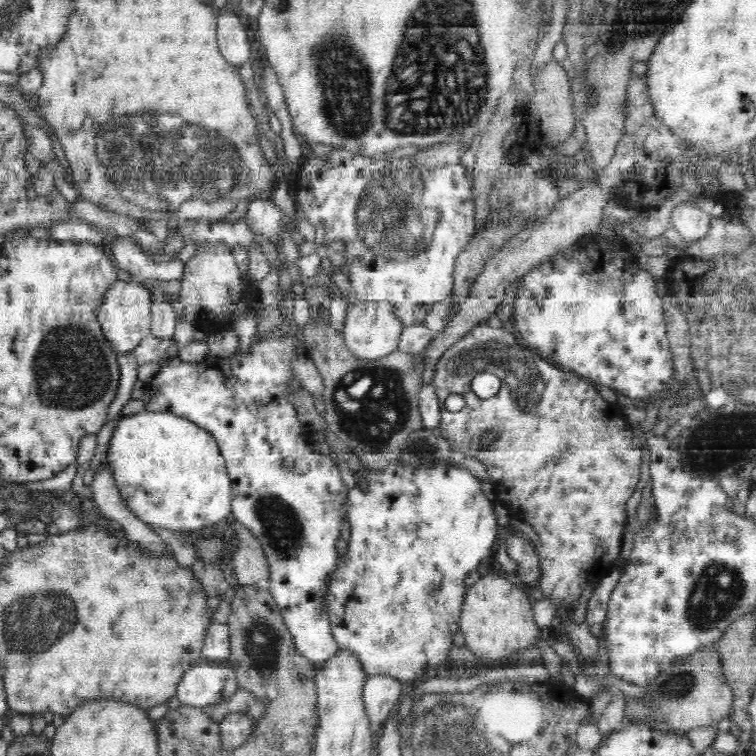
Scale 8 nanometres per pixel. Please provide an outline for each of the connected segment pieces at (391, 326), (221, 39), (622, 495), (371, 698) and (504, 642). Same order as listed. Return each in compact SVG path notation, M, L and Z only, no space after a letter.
M357 301L350 305L341 331L348 350L354 356L360 359L376 360L397 350L403 327L389 302Z
M217 11L218 44L222 44L222 52L238 64L238 68L250 56L248 32L242 23L243 17L234 11Z
M487 322L474 326L458 342L455 342L435 364L435 374L432 380L435 396L443 405L450 394L461 394L465 400L465 406L457 413L442 412L439 428L441 436L444 437L457 452L466 455L466 458L477 458L485 467L489 480L493 484L495 498L504 504L510 517L528 522L539 536L536 545L537 552L540 553L540 563L542 563L541 589L539 595L542 598L562 599L563 605L575 605L580 599L582 592L588 584L600 583L616 566L614 562L620 558L620 548L622 548L622 536L624 536L624 508L628 498L636 492L636 486L640 482L640 466L642 466L641 442L634 434L632 425L624 418L622 410L618 404L610 404L598 394L598 390L590 384L590 379L580 378L573 371L564 371L557 365L534 353L516 336L511 329L492 328Z
M386 674L369 675L363 682L362 700L374 736L383 730L387 718L402 698L402 682Z
M498 574L482 575L470 586L463 603L460 630L465 636L465 646L478 657L481 668L494 669L498 664L506 664L506 660L496 658L518 656L518 652L530 649L540 640L540 628L534 622L533 599L525 589Z

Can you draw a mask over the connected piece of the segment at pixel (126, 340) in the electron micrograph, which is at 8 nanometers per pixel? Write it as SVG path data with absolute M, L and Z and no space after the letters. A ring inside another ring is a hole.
M116 279L110 288L107 288L99 306L98 322L102 324L103 335L110 343L114 353L124 354L133 351L140 341L151 335L151 306L153 305L149 290L132 280L130 282Z

